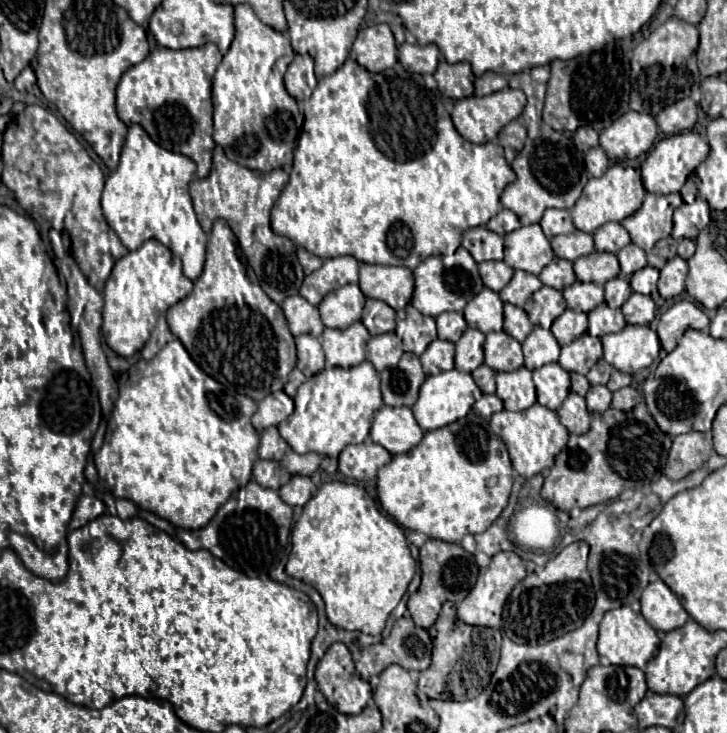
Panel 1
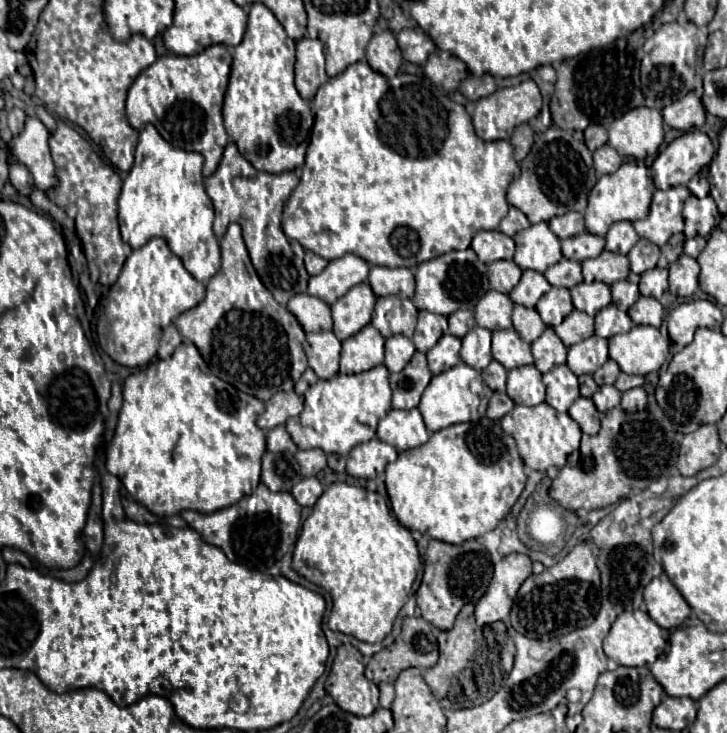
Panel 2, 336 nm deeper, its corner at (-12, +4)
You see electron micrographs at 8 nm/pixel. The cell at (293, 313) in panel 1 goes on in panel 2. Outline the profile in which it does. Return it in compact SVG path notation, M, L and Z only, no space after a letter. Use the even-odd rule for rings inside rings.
M296 294L290 298L286 306L300 322L300 326L306 332L322 332L322 330L332 330L332 316L330 316L330 306L310 294Z

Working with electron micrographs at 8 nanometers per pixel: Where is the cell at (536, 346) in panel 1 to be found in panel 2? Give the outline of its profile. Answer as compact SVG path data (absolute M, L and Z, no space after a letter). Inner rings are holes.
M548 326L544 334L534 342L534 366L540 372L548 372L552 366L566 362L568 348L562 344L562 340L556 336L556 332Z

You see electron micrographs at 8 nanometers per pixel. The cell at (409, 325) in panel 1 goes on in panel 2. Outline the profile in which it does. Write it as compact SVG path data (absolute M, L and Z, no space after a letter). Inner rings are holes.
M420 310L412 342L418 352L428 352L446 332L448 332L448 322L444 316Z

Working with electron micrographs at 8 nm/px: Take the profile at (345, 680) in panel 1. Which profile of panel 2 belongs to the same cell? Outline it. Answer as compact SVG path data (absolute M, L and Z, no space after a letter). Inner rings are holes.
M342 644L326 680L326 692L350 714L370 716L378 708L378 686L364 676L362 654L352 644Z

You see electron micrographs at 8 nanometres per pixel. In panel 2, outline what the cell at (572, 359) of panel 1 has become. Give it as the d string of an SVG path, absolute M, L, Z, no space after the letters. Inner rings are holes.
M592 336L568 348L566 364L576 376L580 376L580 374L594 374L606 360L608 360L608 340Z

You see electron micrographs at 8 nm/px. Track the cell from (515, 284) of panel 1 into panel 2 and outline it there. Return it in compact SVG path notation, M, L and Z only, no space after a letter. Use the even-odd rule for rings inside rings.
M524 270L520 282L514 286L514 290L510 292L510 298L514 304L522 304L526 308L534 308L536 302L550 290L552 286L548 284L548 280L536 272L536 270Z

